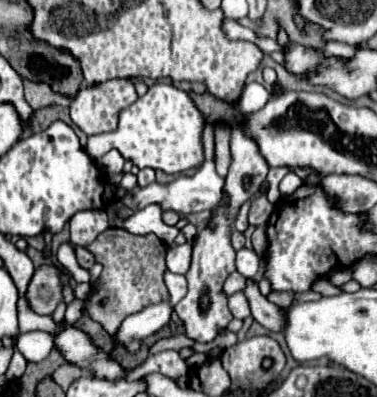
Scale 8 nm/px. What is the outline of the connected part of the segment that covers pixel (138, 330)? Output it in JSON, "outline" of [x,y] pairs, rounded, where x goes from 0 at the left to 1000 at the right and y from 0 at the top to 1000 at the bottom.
{"outline":[[[446,758],[393,768],[377,783],[355,788],[355,793],[340,793],[324,809],[324,819],[313,824],[297,859],[313,864],[313,869],[334,869],[355,854],[377,859],[377,854],[398,849],[403,839],[414,839],[419,829],[430,829],[451,809],[451,788],[456,788],[456,773],[451,773]]]}

